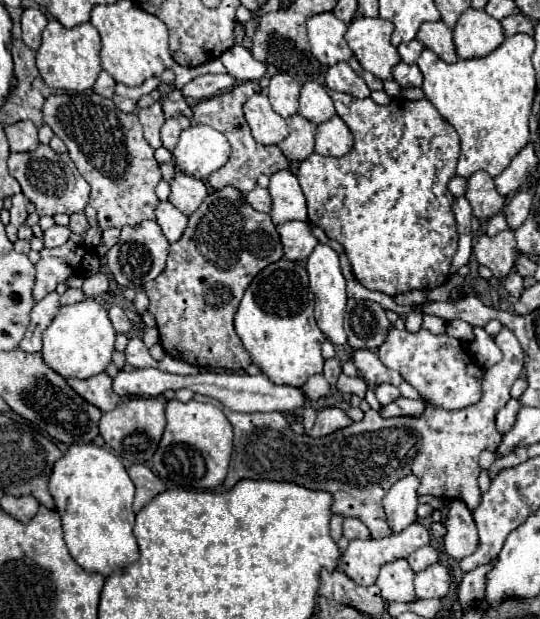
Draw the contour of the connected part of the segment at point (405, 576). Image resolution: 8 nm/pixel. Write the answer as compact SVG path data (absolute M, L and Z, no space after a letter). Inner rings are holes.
M405 559L385 563L379 571L375 585L381 589L381 597L385 601L411 603L417 599L413 591L413 571L409 569Z

